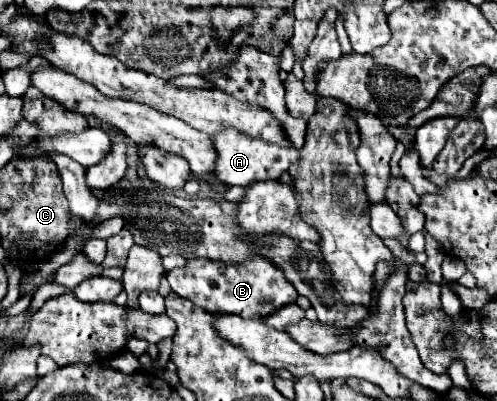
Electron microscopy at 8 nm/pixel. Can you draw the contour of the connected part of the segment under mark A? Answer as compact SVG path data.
M223 130L213 136L215 150L217 150L217 178L227 186L249 186L251 182L265 182L265 180L279 180L283 172L289 170L291 164L299 162L299 150L291 146L269 146L261 140L251 140L247 136L237 134L235 130Z

